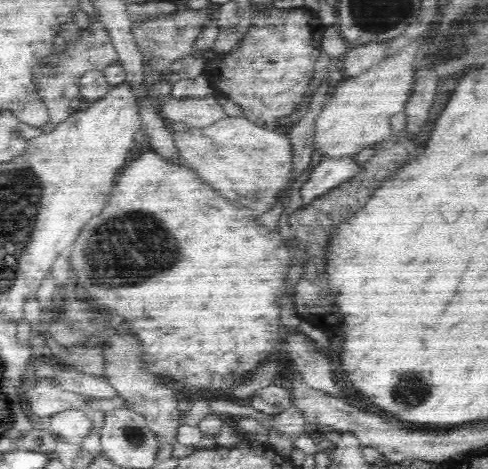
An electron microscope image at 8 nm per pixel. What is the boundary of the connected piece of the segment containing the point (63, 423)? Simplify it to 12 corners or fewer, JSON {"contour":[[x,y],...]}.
{"contour":[[82,409],[51,414],[49,432],[61,442],[87,436],[91,422]]}

